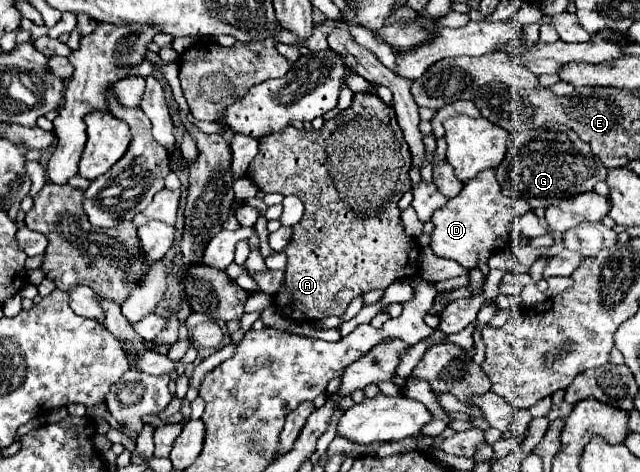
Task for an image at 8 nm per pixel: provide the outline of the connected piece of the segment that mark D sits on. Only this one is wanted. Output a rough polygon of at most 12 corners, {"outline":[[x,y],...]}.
{"outline":[[495,171],[469,179],[431,217],[437,257],[477,267],[507,251],[529,207]]}

